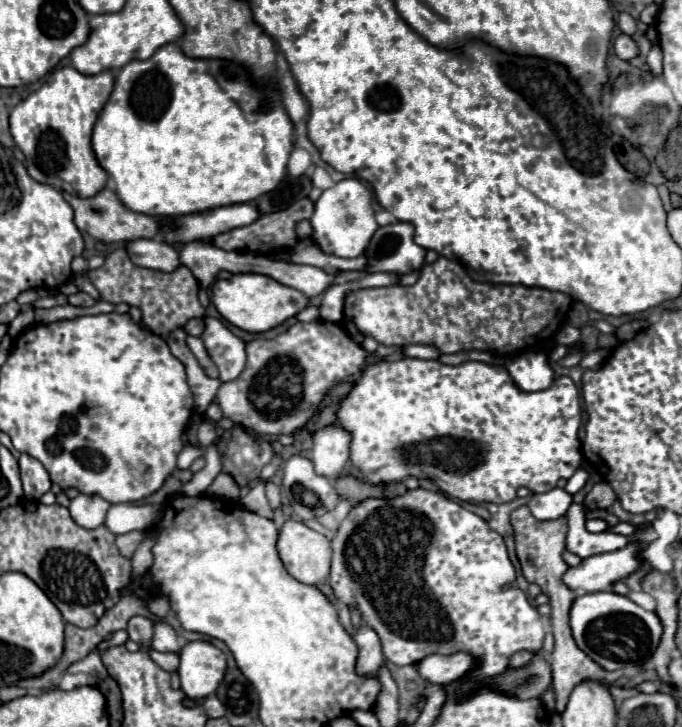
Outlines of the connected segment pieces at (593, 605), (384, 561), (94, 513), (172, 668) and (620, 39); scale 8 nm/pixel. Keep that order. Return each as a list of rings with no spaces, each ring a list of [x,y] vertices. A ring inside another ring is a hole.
[[[594,592],[578,596],[570,610],[570,626],[576,644],[604,670],[620,670],[644,664],[656,650],[662,624],[654,612],[644,610],[630,598],[616,592]]]
[[[414,488],[414,490],[406,490],[402,496],[394,496],[394,498],[366,498],[366,500],[362,500],[358,506],[354,506],[350,510],[346,520],[336,530],[336,534],[332,538],[332,550],[334,550],[332,572],[330,572],[328,582],[330,582],[336,598],[342,604],[346,604],[350,610],[358,608],[362,614],[362,622],[366,626],[370,626],[372,630],[376,630],[376,634],[380,636],[380,642],[382,642],[384,658],[388,662],[392,662],[394,654],[398,654],[398,648],[418,648],[418,650],[442,652],[442,654],[452,654],[452,652],[464,650],[464,652],[470,652],[474,658],[482,660],[480,668],[476,668],[470,674],[470,678],[484,678],[484,676],[496,676],[496,674],[504,672],[508,668],[512,654],[516,654],[520,650],[528,650],[528,652],[540,652],[542,650],[542,642],[544,642],[542,618],[536,612],[536,608],[530,606],[526,594],[520,588],[512,586],[516,580],[516,572],[514,572],[514,566],[508,558],[502,536],[498,532],[494,532],[484,518],[476,516],[474,512],[466,510],[464,506],[460,506],[458,502],[454,502],[452,498],[448,498],[440,492]]]
[[[78,494],[68,506],[72,520],[82,528],[96,528],[104,524],[108,508],[110,504],[104,502],[104,498],[88,496],[88,494]]]
[[[150,650],[150,658],[162,666],[166,672],[176,672],[178,670],[178,654],[162,654],[156,650]]]
[[[618,34],[614,38],[614,54],[618,58],[622,58],[622,60],[630,60],[630,58],[634,58],[638,54],[638,46],[634,44],[634,40],[630,36]]]

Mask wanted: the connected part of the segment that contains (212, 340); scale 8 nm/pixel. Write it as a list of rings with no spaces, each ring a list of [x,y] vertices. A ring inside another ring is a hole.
[[[204,318],[204,322],[206,330],[202,334],[202,340],[210,358],[218,366],[220,380],[228,382],[232,378],[238,378],[246,362],[244,342],[238,336],[234,336],[220,320]]]

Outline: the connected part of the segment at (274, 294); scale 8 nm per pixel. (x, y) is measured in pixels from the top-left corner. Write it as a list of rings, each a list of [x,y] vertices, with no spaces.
[[[240,272],[240,274],[232,274],[228,280],[216,280],[212,284],[212,304],[222,314],[222,318],[228,320],[230,324],[246,332],[266,332],[282,324],[284,320],[292,318],[306,306],[310,306],[310,298],[304,296],[300,290],[276,282],[270,276]]]

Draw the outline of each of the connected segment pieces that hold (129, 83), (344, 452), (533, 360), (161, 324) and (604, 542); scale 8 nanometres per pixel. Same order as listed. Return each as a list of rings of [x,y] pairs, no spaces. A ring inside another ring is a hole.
[[[170,42],[170,44],[164,44],[162,48],[158,48],[156,54],[152,54],[152,58],[132,60],[132,62],[128,62],[128,66],[118,70],[114,90],[112,90],[104,110],[100,112],[100,116],[96,120],[94,134],[92,134],[92,148],[96,152],[96,158],[98,158],[100,166],[112,176],[112,180],[116,184],[116,194],[128,210],[164,218],[164,216],[196,214],[196,212],[202,212],[202,210],[228,206],[228,204],[238,204],[238,202],[254,202],[262,194],[274,190],[280,184],[280,180],[286,176],[286,164],[288,164],[290,152],[294,148],[292,134],[294,134],[294,124],[284,110],[282,92],[276,84],[258,82],[246,66],[242,66],[238,62],[232,62],[232,60],[190,58],[182,52],[182,48],[176,42]]]
[[[338,422],[324,426],[312,432],[312,462],[318,474],[324,474],[330,480],[336,480],[336,474],[342,474],[348,460],[352,434],[344,430]]]
[[[522,352],[510,356],[506,360],[506,368],[514,378],[516,386],[526,392],[546,390],[554,380],[554,372],[544,352]]]
[[[114,250],[106,256],[102,268],[88,272],[92,284],[100,292],[100,298],[112,304],[126,302],[142,310],[142,322],[158,336],[168,336],[176,328],[182,328],[190,318],[202,318],[204,308],[198,300],[198,282],[186,266],[178,266],[174,272],[160,272],[140,268],[130,262],[126,250]]]
[[[572,502],[568,512],[568,550],[578,554],[580,558],[588,558],[592,554],[604,554],[604,552],[614,552],[620,550],[628,544],[628,538],[622,534],[614,532],[602,532],[602,534],[592,534],[584,528],[586,522],[586,506]]]

